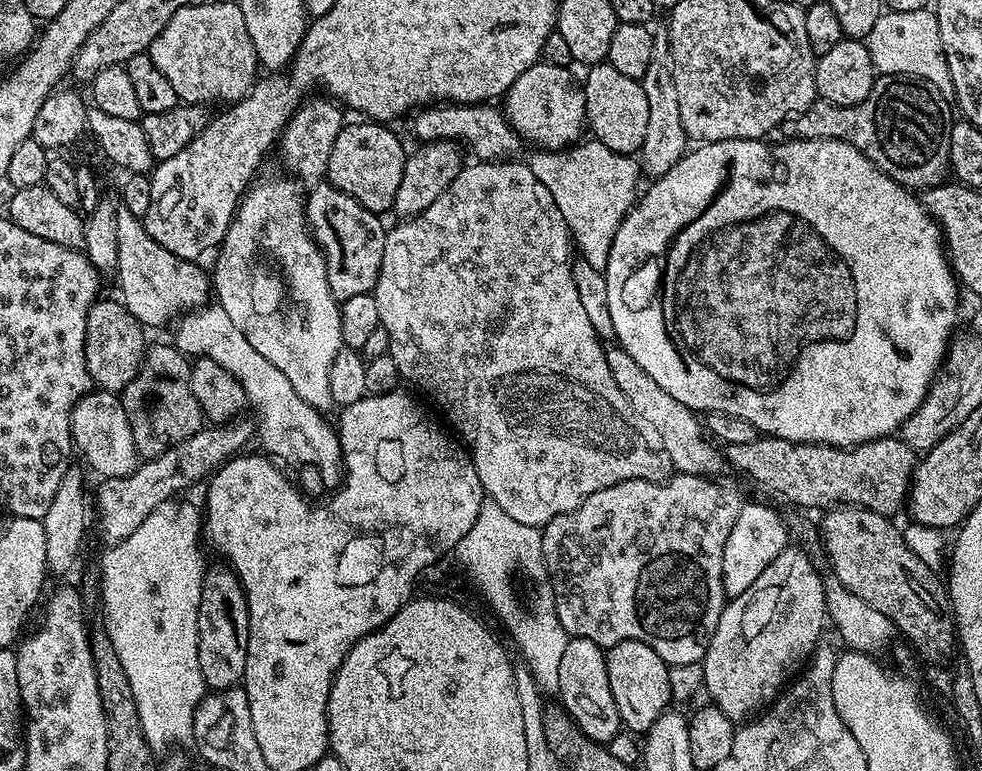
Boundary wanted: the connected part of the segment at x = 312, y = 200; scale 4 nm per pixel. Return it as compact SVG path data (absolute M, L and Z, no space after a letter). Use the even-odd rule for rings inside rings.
M327 182L311 185L306 196L306 215L312 239L324 253L326 278L332 297L343 302L346 298L354 298L354 294L372 292L378 282L379 267L382 266L386 233L386 225L380 221L383 219L363 208L354 198L350 198L350 194Z

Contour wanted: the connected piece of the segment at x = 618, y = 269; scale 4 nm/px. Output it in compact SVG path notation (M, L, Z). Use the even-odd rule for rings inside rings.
M788 138L783 142L785 144L764 144L768 142L758 139L719 140L713 144L701 143L699 146L685 151L684 157L669 172L662 177L653 179L652 185L645 192L643 189L642 195L633 204L627 218L622 222L622 226L618 226L618 234L614 234L614 242L610 246L608 265L602 270L606 286L609 287L610 315L616 331L615 339L618 341L619 347L624 348L626 354L630 354L630 358L634 358L634 362L638 362L638 366L642 366L642 370L646 370L646 374L650 374L650 378L654 378L654 382L658 382L658 386L662 386L662 390L666 390L666 394L678 398L678 402L682 402L682 406L691 408L697 414L725 412L731 416L741 416L756 428L757 433L777 436L783 440L792 440L795 444L830 444L833 448L854 448L858 444L865 444L883 436L893 435L900 425L906 422L906 418L910 418L910 414L914 414L914 410L918 410L918 406L924 400L924 395L928 393L928 387L932 384L933 378L940 371L940 365L943 364L946 353L864 352L864 360L820 360L820 344L852 344L852 340L856 340L856 328L860 328L860 288L856 288L856 272L852 272L852 264L848 264L848 256L844 256L844 252L840 252L840 248L836 248L836 244L832 244L832 240L828 240L828 236L824 236L824 232L820 232L820 228L816 228L816 224L812 224L812 220L808 220L808 216L800 216L800 212L792 212L792 204L784 204L784 180L788 180L788 192L792 192L792 184L796 184L796 180L852 180L852 192L856 192L856 196L868 196L868 192L860 192L860 188L892 188L892 180L878 178L878 173L872 167L872 163L854 145L847 144L845 140Z

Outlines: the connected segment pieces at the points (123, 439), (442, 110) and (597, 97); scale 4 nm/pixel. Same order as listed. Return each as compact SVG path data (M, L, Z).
M93 389L76 404L71 416L73 445L84 452L87 467L103 479L126 477L138 466L139 456L134 446L130 424L126 419L123 399L117 394Z
M441 103L439 106L428 106L416 120L416 132L421 141L454 140L467 146L482 162L498 162L512 155L522 144L520 136L509 124L504 114L493 105L470 105Z
M607 62L593 64L587 69L588 77L582 80L585 94L585 121L592 127L591 135L610 150L625 154L639 153L646 138L646 122L650 122L650 105L646 102L643 83L626 78Z

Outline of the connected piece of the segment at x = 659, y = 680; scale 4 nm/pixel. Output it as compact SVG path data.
M627 640L618 642L606 652L606 674L610 678L610 694L614 694L614 706L618 706L620 723L632 732L646 734L650 726L664 712L669 711L673 699L670 688L670 665L646 642Z

